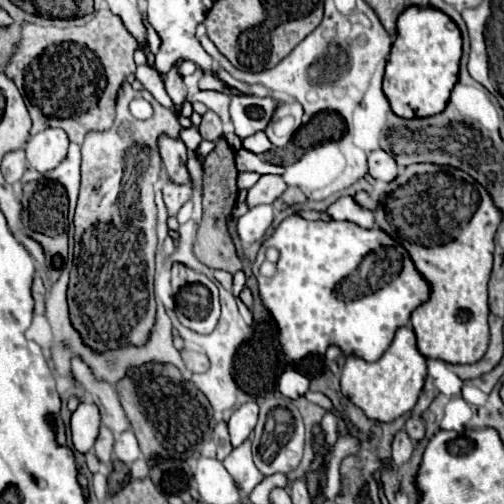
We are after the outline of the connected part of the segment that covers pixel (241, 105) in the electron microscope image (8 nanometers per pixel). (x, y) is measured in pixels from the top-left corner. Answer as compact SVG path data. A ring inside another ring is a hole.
M237 96L231 98L231 122L235 126L235 134L239 138L253 136L255 132L263 130L277 106L277 100L273 96L257 98L257 96Z

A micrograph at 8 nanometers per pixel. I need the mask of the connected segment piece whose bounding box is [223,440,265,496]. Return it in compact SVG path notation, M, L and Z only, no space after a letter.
M246 440L244 444L235 448L225 460L223 466L227 468L227 472L235 478L235 482L241 486L241 494L249 496L249 492L253 490L253 486L257 486L265 476L257 470L251 456L251 441Z

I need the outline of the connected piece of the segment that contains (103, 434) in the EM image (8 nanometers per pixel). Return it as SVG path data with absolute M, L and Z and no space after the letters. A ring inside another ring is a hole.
M101 426L101 432L99 432L99 438L95 442L95 454L101 462L109 464L111 458L113 458L113 434L109 428Z

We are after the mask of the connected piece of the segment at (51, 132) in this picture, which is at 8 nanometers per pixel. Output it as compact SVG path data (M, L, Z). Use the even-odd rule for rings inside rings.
M47 128L35 134L25 146L29 166L41 174L53 170L67 156L67 146L69 138L61 128Z

